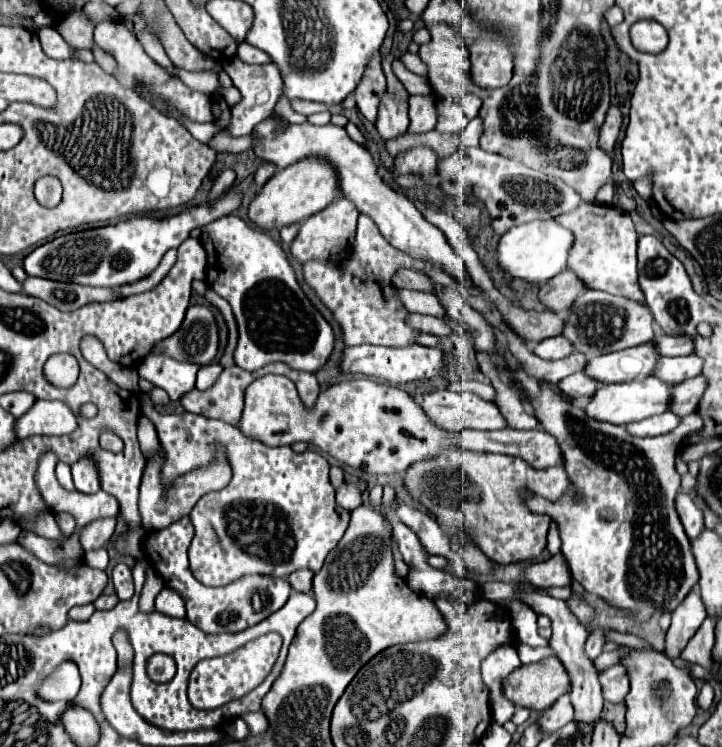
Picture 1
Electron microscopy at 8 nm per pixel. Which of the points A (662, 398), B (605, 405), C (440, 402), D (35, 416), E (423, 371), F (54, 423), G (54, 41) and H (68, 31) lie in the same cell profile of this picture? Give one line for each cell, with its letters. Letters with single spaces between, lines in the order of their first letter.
A B
C
D F
E
G
H

